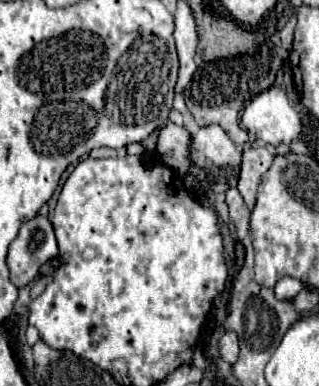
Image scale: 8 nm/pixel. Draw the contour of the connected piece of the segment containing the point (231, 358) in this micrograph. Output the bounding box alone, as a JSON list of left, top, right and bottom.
[218,332,240,364]

